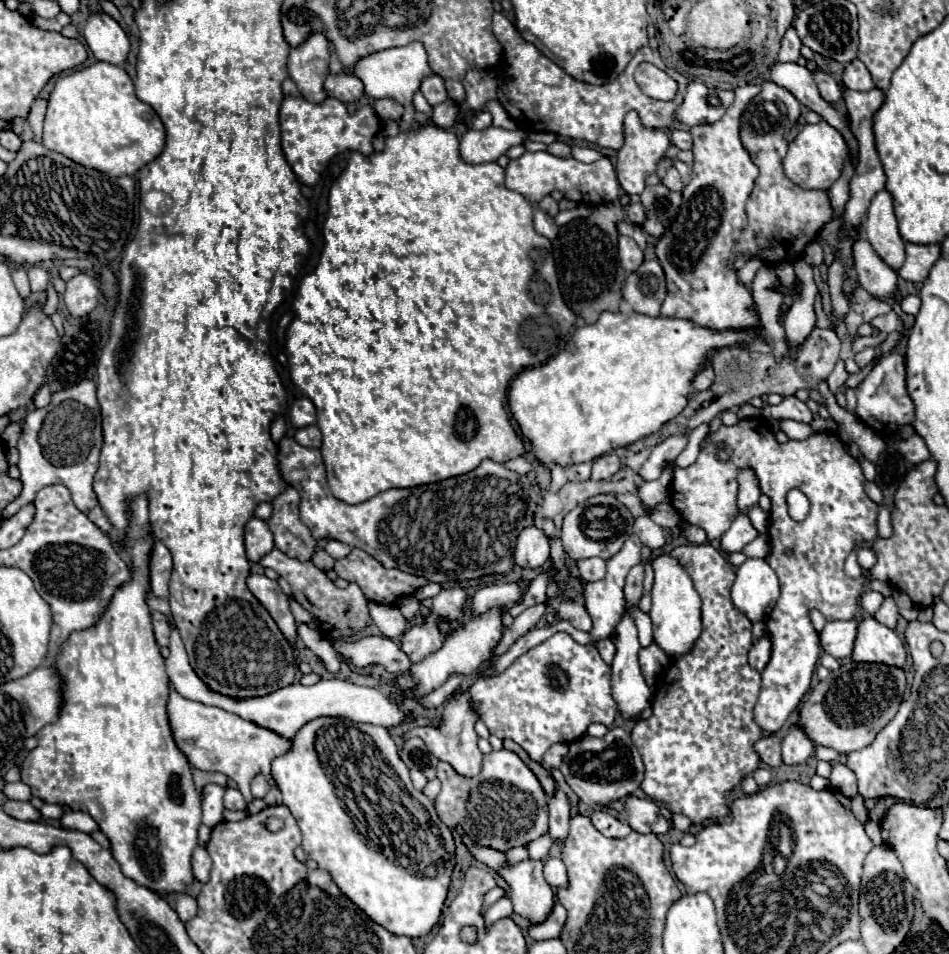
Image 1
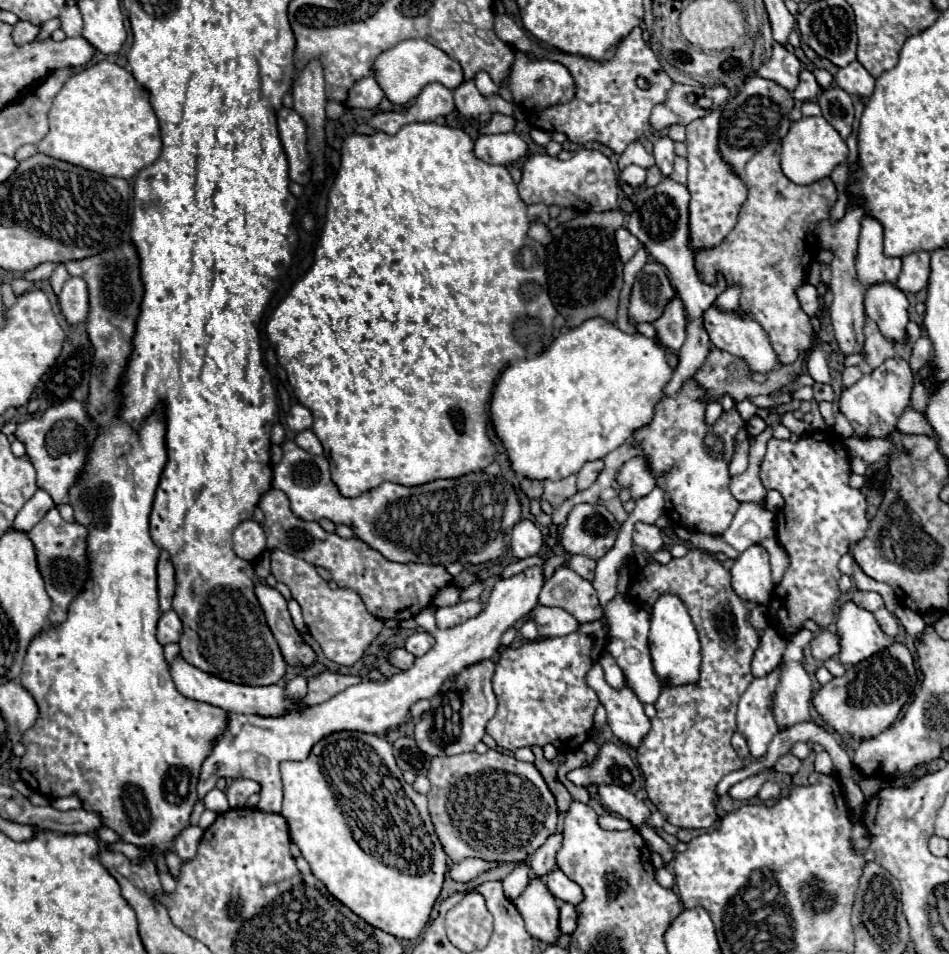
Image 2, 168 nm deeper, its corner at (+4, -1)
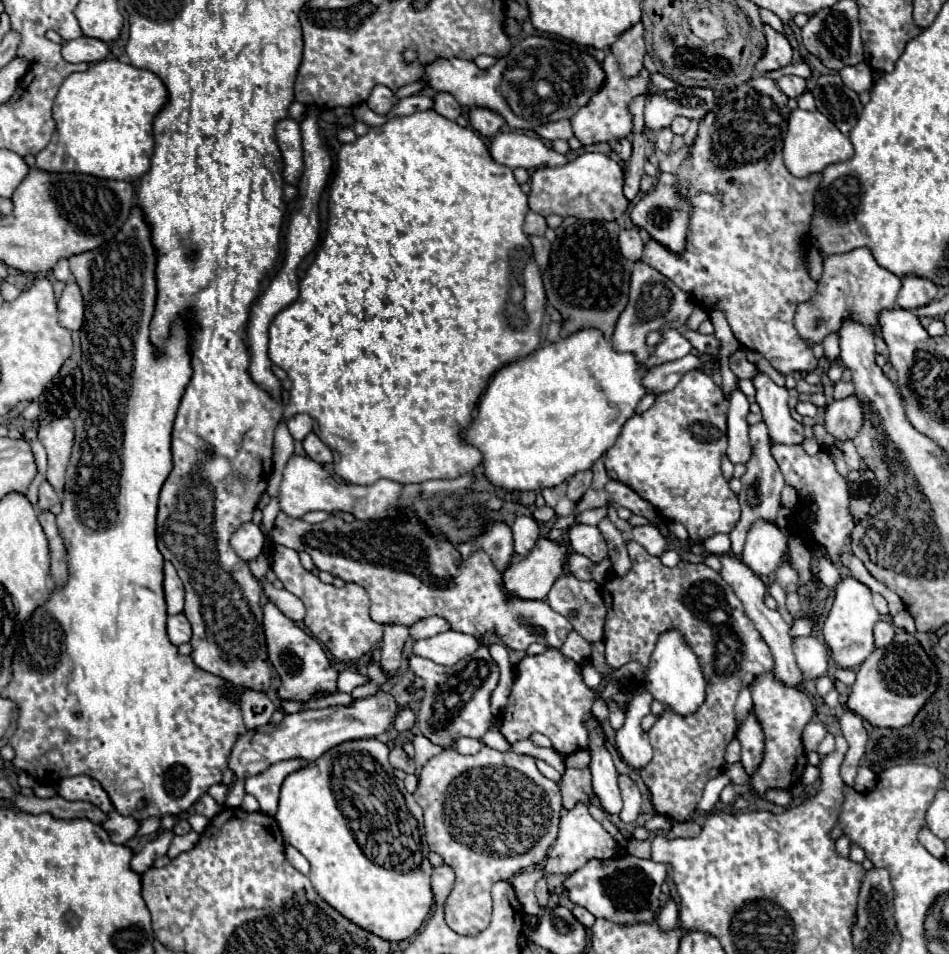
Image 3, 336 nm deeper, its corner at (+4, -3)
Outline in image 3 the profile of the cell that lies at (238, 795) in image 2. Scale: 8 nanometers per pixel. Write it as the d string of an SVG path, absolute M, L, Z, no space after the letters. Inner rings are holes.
M288 759L288 763L276 763L272 767L268 767L268 771L246 779L246 793L254 795L258 799L260 813L266 813L266 815L272 815L272 817L276 815L282 781L292 771L298 771L300 767L304 767L304 763L308 763L308 761L304 761L304 759Z

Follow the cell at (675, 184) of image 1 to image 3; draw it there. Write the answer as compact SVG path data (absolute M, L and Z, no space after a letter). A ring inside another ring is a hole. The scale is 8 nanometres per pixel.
M670 127L660 129L660 131L658 131L658 135L656 135L656 149L660 149L662 153L668 153L668 151L670 151L672 137L674 137L674 133L672 133L672 129L670 129Z

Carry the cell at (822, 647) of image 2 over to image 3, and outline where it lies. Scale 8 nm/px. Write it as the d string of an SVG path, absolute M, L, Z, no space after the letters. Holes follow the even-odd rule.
M794 637L792 639L796 663L804 681L818 679L828 669L828 647L818 637Z

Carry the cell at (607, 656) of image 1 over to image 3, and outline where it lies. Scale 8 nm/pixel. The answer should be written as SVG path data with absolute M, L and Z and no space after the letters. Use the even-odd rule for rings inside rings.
M610 701L608 707L610 707L610 717L608 717L608 721L610 721L612 729L620 729L620 727L624 725L624 711L618 709L616 701Z

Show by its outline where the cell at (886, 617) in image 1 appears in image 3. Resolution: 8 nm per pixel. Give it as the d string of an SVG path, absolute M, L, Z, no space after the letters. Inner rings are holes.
M878 621L874 625L874 643L876 647L884 647L894 639L894 625L890 621Z

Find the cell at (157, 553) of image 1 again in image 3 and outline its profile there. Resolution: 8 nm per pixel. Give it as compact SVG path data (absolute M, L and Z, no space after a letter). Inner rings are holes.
M170 561L164 563L164 593L166 593L166 605L168 615L182 613L184 609L184 587L182 581Z

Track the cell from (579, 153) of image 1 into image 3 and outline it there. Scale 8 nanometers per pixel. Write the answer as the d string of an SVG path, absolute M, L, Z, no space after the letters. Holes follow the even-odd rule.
M516 131L498 133L490 145L490 153L494 161L510 169L524 167L534 171L534 167L558 167L566 163L566 157L552 147L546 147L540 137Z

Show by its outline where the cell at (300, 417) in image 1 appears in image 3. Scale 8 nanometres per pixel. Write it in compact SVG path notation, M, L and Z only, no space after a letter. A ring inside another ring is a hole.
M294 415L288 421L288 429L296 441L302 441L312 431L312 419L308 415Z

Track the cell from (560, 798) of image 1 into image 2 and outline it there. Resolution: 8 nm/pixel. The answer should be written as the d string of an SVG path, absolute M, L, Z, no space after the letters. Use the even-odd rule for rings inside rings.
M556 831L556 833L552 833L552 837L548 837L548 841L540 849L536 849L536 853L532 853L530 867L532 867L534 875L542 877L556 867L556 853L562 845L562 839L564 839L562 833Z

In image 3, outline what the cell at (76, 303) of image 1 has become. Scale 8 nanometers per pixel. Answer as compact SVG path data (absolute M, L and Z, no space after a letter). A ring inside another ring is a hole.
M68 283L58 299L58 323L70 331L78 331L84 323L84 303L76 283Z

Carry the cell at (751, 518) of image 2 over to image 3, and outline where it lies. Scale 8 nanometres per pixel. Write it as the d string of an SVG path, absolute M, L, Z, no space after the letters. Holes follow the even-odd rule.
M760 421L760 423L750 427L750 443L752 443L752 457L746 463L746 473L740 479L742 481L742 491L738 493L738 501L740 501L740 507L742 507L742 517L740 517L738 525L734 527L734 531L730 533L732 553L734 555L742 553L746 533L748 533L748 529L752 527L752 523L756 519L776 521L776 513L778 513L778 507L780 507L780 493L782 493L782 489L786 485L784 477L782 477L782 473L778 469L778 463L776 463L776 459L770 453L772 441L768 437L768 427L766 427L764 421Z

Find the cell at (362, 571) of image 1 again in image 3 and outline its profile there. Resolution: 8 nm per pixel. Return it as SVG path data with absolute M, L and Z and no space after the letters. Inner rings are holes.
M398 507L398 511L400 517L406 517L404 521L398 517L368 521L354 519L352 523L346 523L340 515L330 515L326 521L314 525L302 519L292 519L286 513L278 513L276 527L270 537L274 543L286 545L296 551L306 551L320 571L328 571L332 575L342 577L344 581L362 585L368 591L372 603L370 617L376 623L410 627L418 619L438 615L450 623L450 629L468 633L472 637L488 635L490 631L494 631L500 637L500 641L514 651L526 651L532 643L544 643L550 647L560 647L564 643L564 639L572 631L568 619L556 613L546 601L512 599L512 595L504 591L502 573L496 571L496 567L484 551L474 551L468 559L460 559L460 553L456 547L452 547L452 543L444 543L440 535L428 535L428 531L420 527L416 511L412 511L410 507Z

